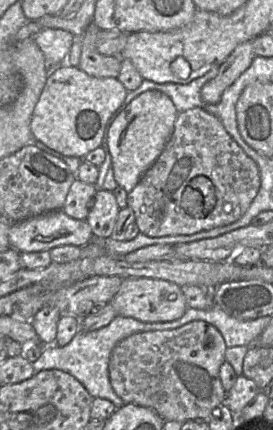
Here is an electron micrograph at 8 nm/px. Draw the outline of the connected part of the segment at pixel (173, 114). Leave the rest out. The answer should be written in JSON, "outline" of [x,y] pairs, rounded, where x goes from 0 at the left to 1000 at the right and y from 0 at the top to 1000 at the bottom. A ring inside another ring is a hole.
{"outline":[[[582,209],[498,223],[418,277],[396,302],[392,340],[414,409],[465,449],[560,384],[623,323],[652,260],[626,230]]]}

